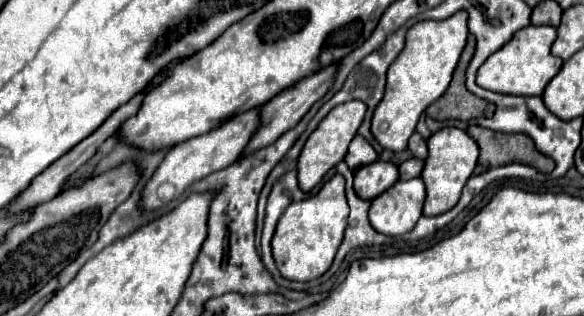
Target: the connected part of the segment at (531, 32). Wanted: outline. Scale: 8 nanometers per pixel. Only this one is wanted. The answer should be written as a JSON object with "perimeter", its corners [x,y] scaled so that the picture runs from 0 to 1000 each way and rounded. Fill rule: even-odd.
{"perimeter":[[[901,82],[877,127],[846,165],[818,222],[815,259],[842,291],[856,297],[880,297],[880,304],[928,304],[935,266],[959,228],[966,190],[955,177],[945,177],[942,152],[952,127],[952,89],[949,82]]]}

